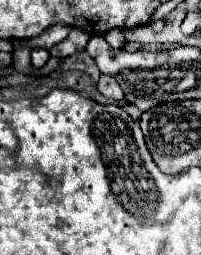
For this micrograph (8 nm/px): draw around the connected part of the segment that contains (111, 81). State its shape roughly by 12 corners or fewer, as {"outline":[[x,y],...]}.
{"outline":[[100,75],[98,91],[110,99],[124,93],[112,75]]}

